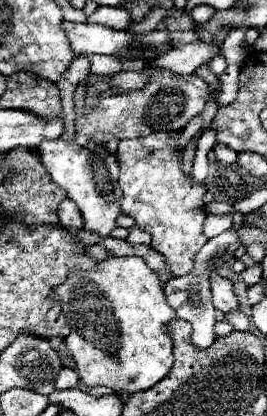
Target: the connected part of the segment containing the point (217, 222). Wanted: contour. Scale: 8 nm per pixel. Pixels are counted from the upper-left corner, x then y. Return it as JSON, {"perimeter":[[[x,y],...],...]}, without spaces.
{"perimeter":[[[227,214],[225,216],[207,216],[205,226],[203,226],[203,234],[205,234],[205,238],[213,238],[213,236],[229,230],[231,226],[233,226],[233,220]]]}

